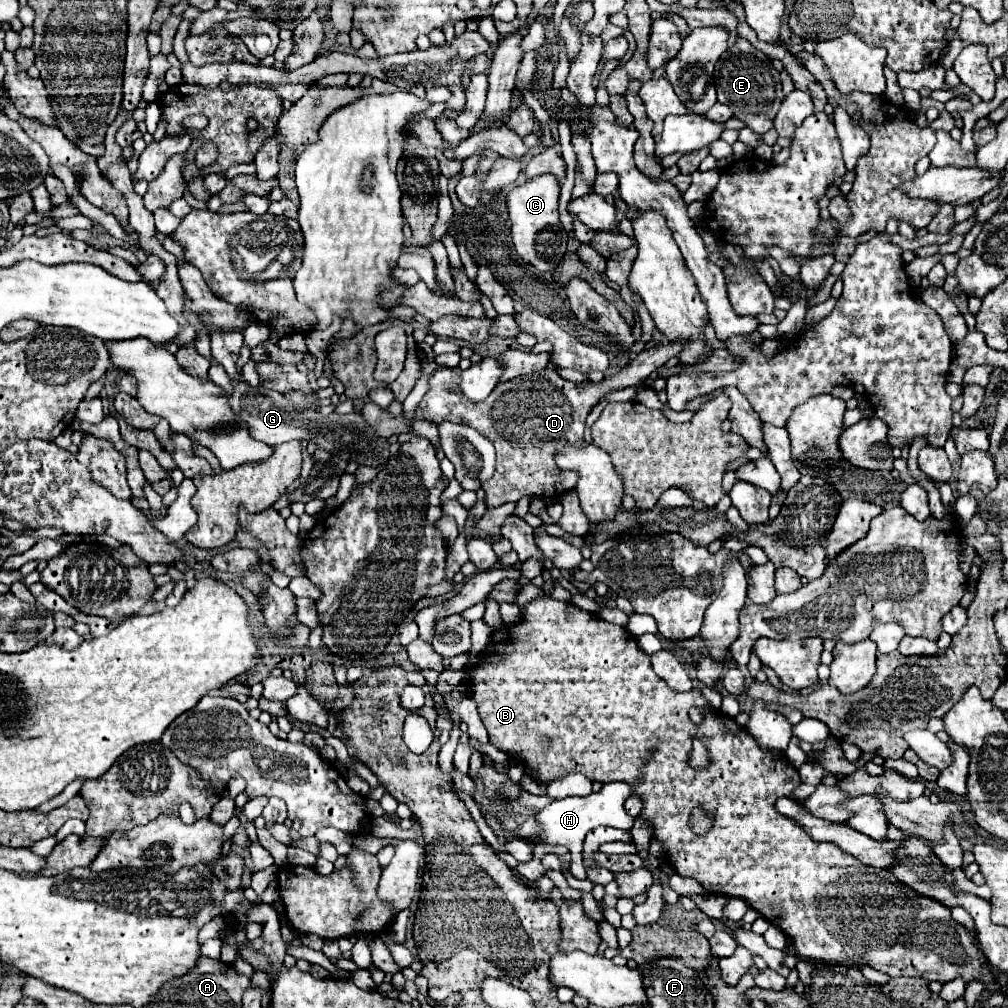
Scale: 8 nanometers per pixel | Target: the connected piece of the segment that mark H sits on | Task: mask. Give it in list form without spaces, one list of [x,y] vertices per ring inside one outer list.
[[[605,783],[603,789],[597,791],[597,793],[591,793],[591,795],[585,795],[585,797],[565,797],[565,799],[553,801],[551,805],[547,805],[537,815],[537,823],[541,827],[537,843],[543,843],[543,845],[565,845],[571,851],[570,873],[579,880],[587,879],[582,855],[585,835],[591,829],[599,827],[599,825],[629,831],[633,827],[635,819],[627,815],[627,811],[623,809],[623,803],[631,795],[635,795],[635,789],[629,783]]]

